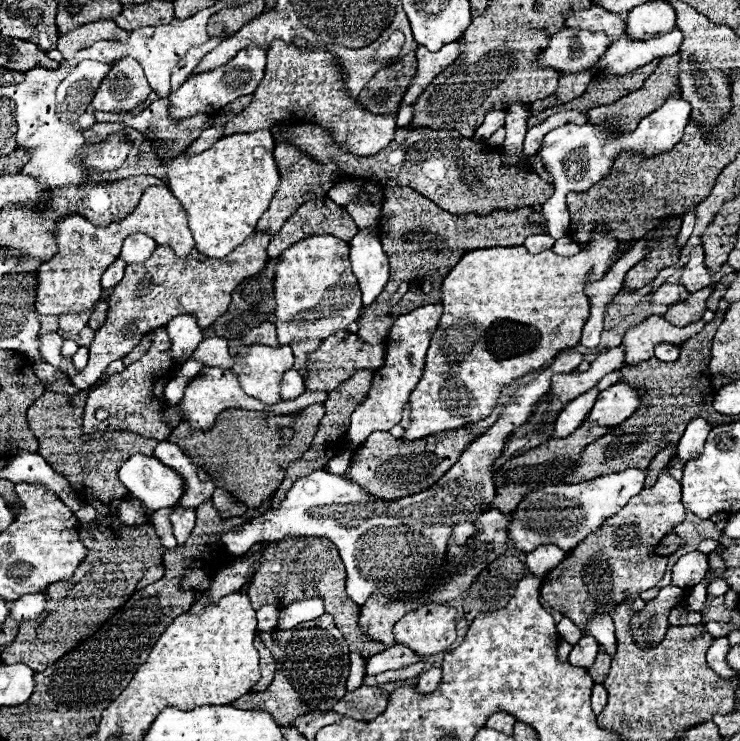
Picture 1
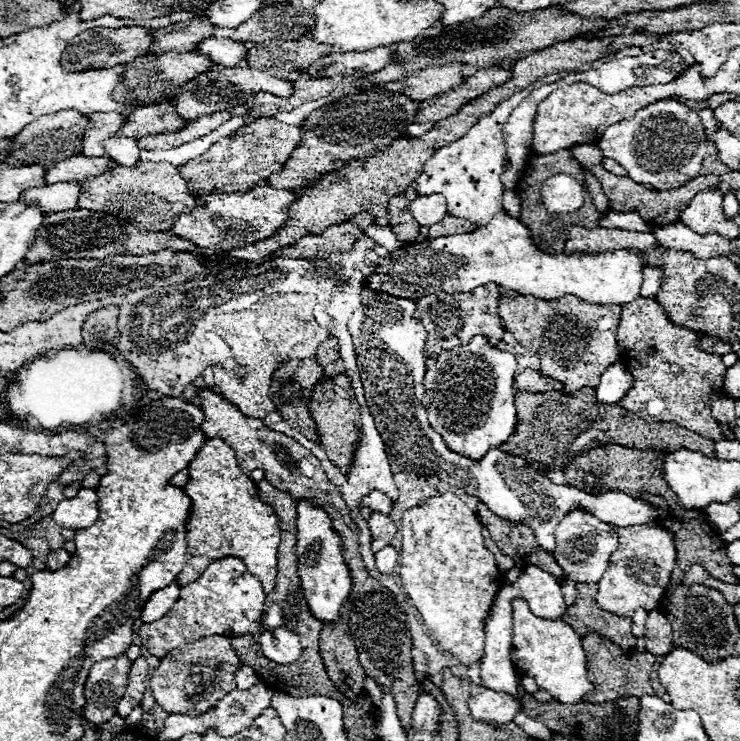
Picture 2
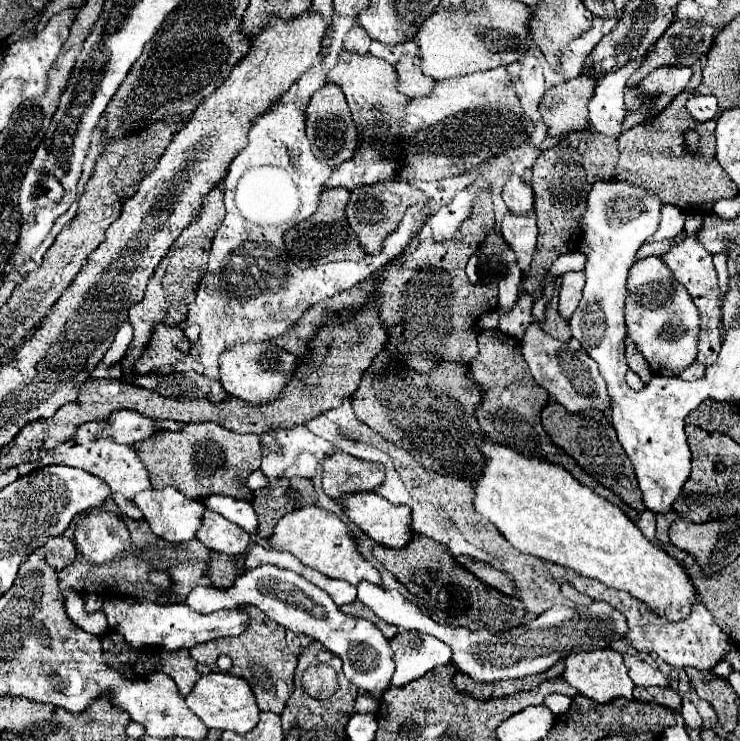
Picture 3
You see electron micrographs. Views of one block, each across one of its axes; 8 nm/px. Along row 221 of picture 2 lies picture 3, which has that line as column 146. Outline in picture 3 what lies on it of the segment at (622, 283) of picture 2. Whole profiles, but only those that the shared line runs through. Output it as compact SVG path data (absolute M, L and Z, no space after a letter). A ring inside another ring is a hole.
M164 488L164 490L146 490L134 496L134 504L142 510L144 520L150 524L152 532L158 534L160 538L168 542L188 542L196 536L200 530L202 518L204 518L204 504L196 500L188 500L184 494L180 494L174 488Z

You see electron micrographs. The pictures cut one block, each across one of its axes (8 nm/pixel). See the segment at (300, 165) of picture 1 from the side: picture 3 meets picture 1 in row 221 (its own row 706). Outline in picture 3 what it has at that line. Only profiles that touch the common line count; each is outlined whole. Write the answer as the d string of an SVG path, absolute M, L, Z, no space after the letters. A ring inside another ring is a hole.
M246 606L246 608L250 612L250 626L246 632L242 632L236 638L220 638L220 640L212 640L206 644L198 644L190 650L190 654L200 664L206 664L212 670L218 670L216 658L220 654L230 656L232 664L234 664L230 674L248 680L248 684L252 686L252 692L258 700L260 710L282 714L284 704L288 702L288 696L292 696L292 692L294 692L294 670L298 664L298 658L286 644L284 626L276 624L274 620L268 620L268 616L264 616L264 612L260 612L254 606Z

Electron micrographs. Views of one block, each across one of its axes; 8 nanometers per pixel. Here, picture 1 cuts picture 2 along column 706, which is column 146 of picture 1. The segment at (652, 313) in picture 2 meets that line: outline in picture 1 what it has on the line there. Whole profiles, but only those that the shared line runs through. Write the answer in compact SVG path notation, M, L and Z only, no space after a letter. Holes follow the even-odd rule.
M166 328L154 330L154 340L150 350L132 366L128 366L122 374L114 374L108 378L102 386L94 388L90 394L94 398L86 400L86 412L84 412L84 424L82 432L96 432L96 430L126 430L126 432L138 432L140 436L148 436L154 440L164 440L170 436L170 428L166 422L162 422L162 408L164 408L164 386L172 376L176 374L178 366L170 364L170 340L166 336ZM96 410L106 410L106 420L96 420Z

